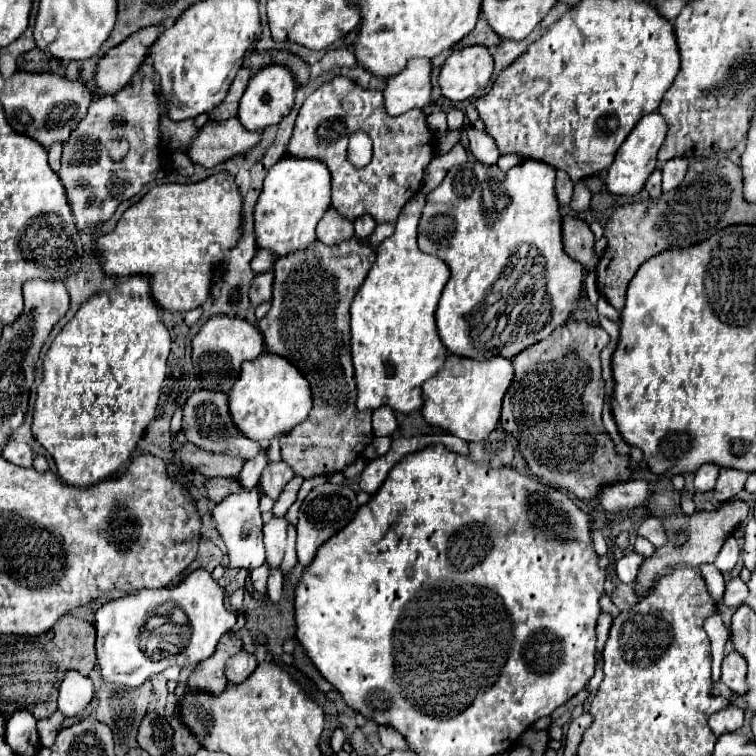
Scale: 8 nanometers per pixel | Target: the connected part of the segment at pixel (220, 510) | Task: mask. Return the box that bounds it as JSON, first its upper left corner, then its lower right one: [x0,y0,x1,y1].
[214,490,264,570]

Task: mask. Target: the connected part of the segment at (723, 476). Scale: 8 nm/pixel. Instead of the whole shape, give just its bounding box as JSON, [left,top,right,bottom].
[714,468,748,502]

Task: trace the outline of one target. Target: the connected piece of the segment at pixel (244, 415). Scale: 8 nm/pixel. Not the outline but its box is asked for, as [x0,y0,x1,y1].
[228,352,312,440]

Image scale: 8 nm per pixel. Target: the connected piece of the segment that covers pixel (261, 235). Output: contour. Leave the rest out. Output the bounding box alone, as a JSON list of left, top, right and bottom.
[254,156,330,256]

